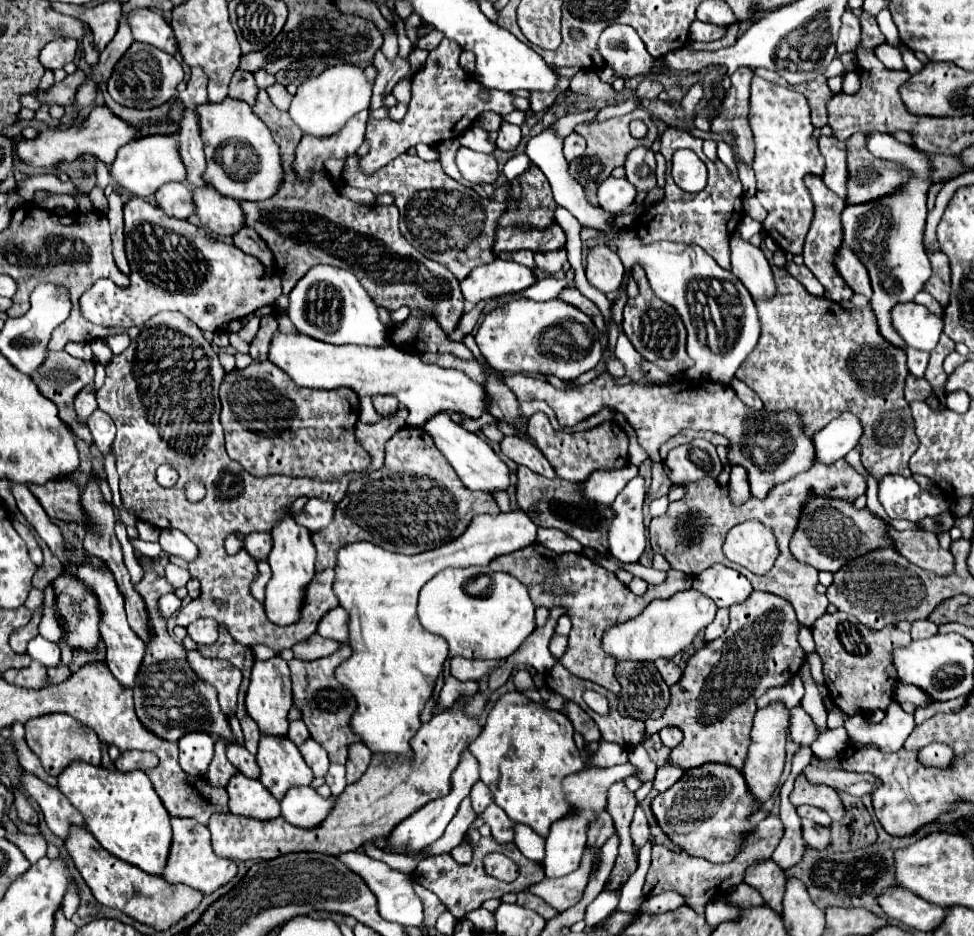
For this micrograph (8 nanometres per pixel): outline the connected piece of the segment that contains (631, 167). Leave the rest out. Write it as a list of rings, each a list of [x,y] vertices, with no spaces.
[[[636,148],[628,154],[626,162],[626,178],[636,186],[636,190],[652,190],[656,186],[656,158],[650,148]]]

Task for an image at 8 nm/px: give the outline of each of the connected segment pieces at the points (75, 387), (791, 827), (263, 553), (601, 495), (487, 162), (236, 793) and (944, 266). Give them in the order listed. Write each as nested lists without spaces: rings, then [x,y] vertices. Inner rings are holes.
[[[48,352],[44,362],[38,366],[38,370],[34,370],[32,374],[32,380],[34,384],[38,386],[38,390],[50,398],[56,406],[58,406],[58,412],[60,412],[60,418],[74,430],[74,434],[84,440],[86,444],[92,444],[92,434],[88,430],[88,426],[84,422],[78,420],[76,416],[76,410],[74,410],[74,398],[76,394],[86,386],[86,384],[92,384],[94,382],[94,364],[84,364],[82,360],[78,358],[72,358],[68,356],[66,352]]]
[[[790,774],[788,780],[780,788],[780,798],[782,798],[782,804],[780,804],[780,820],[784,822],[786,832],[784,832],[784,836],[782,836],[776,852],[772,854],[772,860],[782,870],[788,870],[788,868],[796,866],[802,860],[802,854],[806,850],[806,844],[804,844],[804,838],[802,838],[800,818],[796,814],[796,808],[788,800],[788,794],[792,792],[792,786],[794,786],[794,778],[796,776]]]
[[[252,532],[244,538],[244,548],[252,558],[266,560],[272,550],[272,536],[270,532]]]
[[[629,464],[622,470],[612,470],[612,472],[598,470],[596,474],[592,474],[592,478],[588,478],[588,482],[582,484],[582,488],[588,498],[592,498],[600,504],[612,504],[620,492],[620,488],[626,486],[638,473],[638,467],[633,464]]]
[[[460,148],[458,154],[456,154],[456,164],[458,164],[458,170],[462,172],[464,180],[468,180],[470,184],[494,184],[500,176],[500,170],[498,170],[498,162],[494,156],[490,154],[480,154],[480,152],[474,152],[474,150],[468,150],[468,148]]]
[[[244,774],[232,776],[228,784],[228,810],[230,814],[240,814],[256,820],[274,820],[280,816],[280,802],[264,790],[264,784],[252,778],[244,778]]]
[[[928,250],[928,258],[932,262],[932,278],[926,282],[924,290],[932,294],[938,304],[948,304],[950,296],[950,266],[948,258],[940,250]]]

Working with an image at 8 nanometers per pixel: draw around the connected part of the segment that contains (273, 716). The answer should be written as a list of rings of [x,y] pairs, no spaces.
[[[280,656],[270,660],[256,660],[246,694],[246,712],[258,724],[260,732],[274,738],[288,738],[288,710],[292,708],[292,704],[292,680],[286,660],[282,660]]]

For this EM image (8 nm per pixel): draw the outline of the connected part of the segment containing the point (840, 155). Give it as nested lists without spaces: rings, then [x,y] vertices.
[[[820,136],[820,152],[826,160],[826,172],[824,172],[824,184],[838,194],[840,198],[848,198],[846,192],[846,182],[848,182],[848,166],[846,166],[846,144],[836,140],[836,138],[828,138],[828,136]]]

